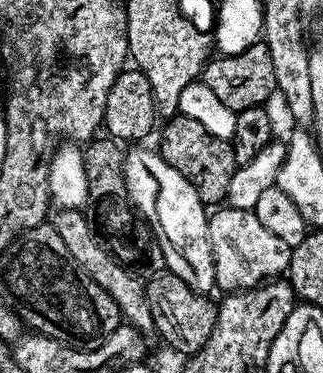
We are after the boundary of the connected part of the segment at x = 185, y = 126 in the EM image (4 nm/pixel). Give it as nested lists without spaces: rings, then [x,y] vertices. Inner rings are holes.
[[[180,112],[173,115],[160,127],[161,146],[159,153],[175,172],[187,176],[187,180],[199,192],[202,202],[206,204],[221,204],[228,199],[231,176],[235,169],[233,147],[228,141],[219,136],[211,136],[203,124],[183,116]]]

